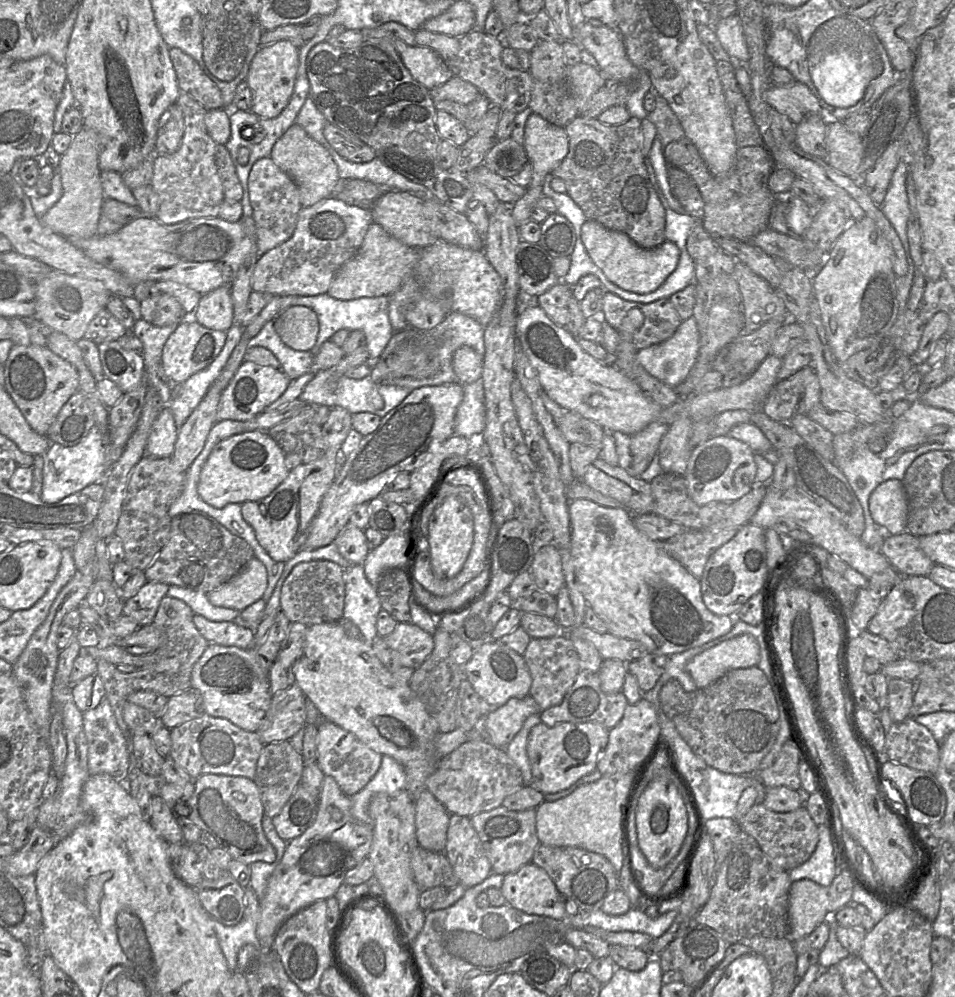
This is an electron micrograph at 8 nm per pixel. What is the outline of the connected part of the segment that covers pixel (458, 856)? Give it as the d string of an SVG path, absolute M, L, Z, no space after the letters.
M450 815L444 854L461 885L472 888L491 873L491 864L470 817Z

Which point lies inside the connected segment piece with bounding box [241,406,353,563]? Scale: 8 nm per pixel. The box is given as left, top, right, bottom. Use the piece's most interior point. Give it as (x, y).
(281, 521)

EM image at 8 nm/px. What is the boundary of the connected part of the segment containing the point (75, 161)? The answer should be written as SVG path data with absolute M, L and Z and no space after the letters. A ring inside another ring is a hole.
M82 127L76 133L67 150L61 155L57 170L62 183L60 199L40 218L53 232L63 236L89 238L97 234L97 226L102 213L105 195L101 181L98 158L101 139L93 129Z

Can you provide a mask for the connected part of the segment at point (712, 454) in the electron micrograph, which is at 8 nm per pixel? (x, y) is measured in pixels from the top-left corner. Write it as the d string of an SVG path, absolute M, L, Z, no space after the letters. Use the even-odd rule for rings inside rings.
M730 436L710 437L692 449L684 479L688 495L698 505L712 502L734 502L754 487L756 464L748 445Z

